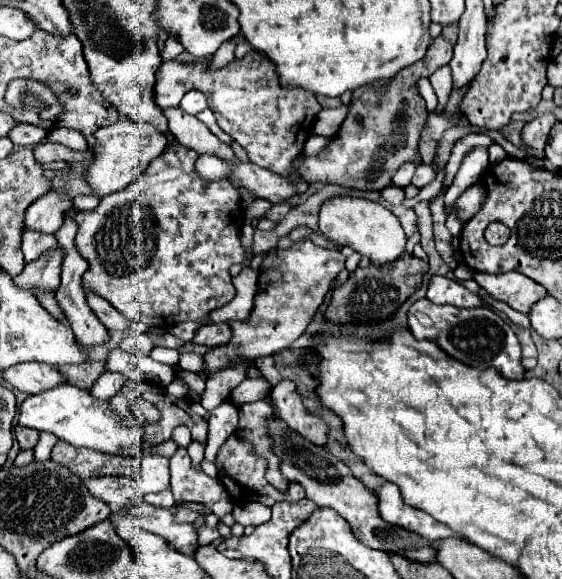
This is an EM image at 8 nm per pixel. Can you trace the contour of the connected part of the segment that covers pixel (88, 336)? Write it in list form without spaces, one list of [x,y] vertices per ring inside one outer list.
[[[71,207],[67,213],[65,213],[65,221],[63,221],[63,227],[55,233],[55,239],[59,241],[59,247],[63,247],[63,263],[61,263],[61,285],[55,293],[55,299],[57,299],[57,305],[61,307],[61,313],[65,317],[65,321],[71,325],[71,329],[75,331],[75,337],[79,339],[79,343],[83,343],[83,347],[93,347],[93,345],[99,345],[105,341],[105,333],[107,329],[103,327],[103,323],[93,315],[93,311],[89,309],[87,301],[85,301],[85,291],[83,291],[83,283],[81,283],[81,277],[83,273],[87,271],[87,261],[79,255],[77,247],[75,247],[75,235],[77,235],[77,223],[73,221],[73,213],[75,213],[75,207]]]

